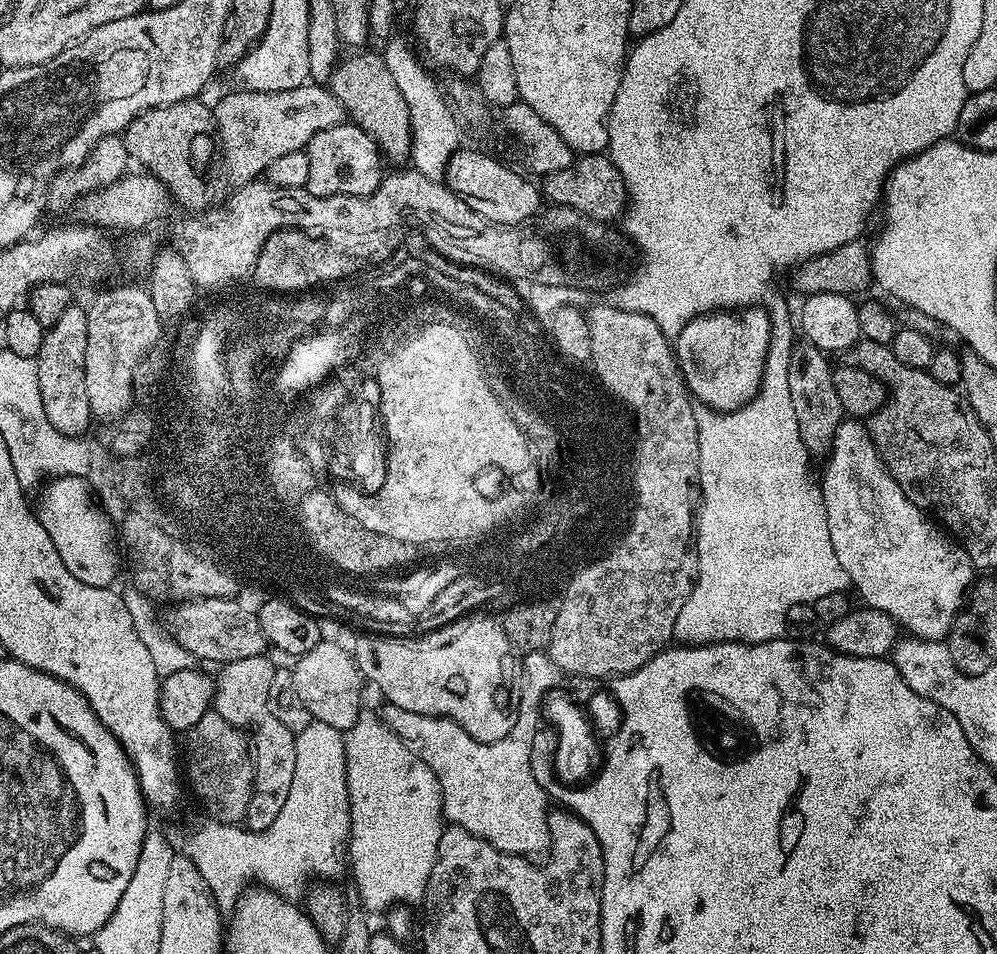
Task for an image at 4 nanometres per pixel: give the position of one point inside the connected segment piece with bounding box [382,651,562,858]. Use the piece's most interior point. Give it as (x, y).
(489, 790)

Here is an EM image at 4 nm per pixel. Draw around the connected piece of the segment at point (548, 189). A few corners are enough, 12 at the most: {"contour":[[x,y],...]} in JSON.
{"contour":[[606,154],[543,173],[553,205],[616,222],[626,182]]}

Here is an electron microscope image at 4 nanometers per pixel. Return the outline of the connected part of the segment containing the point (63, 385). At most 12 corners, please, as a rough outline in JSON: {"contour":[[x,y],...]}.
{"contour":[[87,307],[47,328],[34,357],[42,410],[64,432],[94,424]]}

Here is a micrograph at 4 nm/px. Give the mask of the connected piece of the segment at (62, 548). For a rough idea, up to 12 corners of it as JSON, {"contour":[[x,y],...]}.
{"contour":[[51,479],[38,515],[66,570],[115,585],[118,530],[89,481]]}

